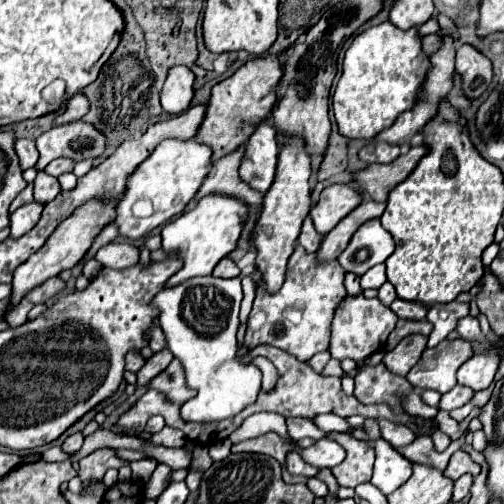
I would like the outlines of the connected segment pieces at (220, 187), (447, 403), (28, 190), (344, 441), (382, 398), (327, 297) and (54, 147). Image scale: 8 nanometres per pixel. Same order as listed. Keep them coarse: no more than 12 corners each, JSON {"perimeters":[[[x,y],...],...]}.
{"perimeters":[[[242,146],[210,168],[196,200],[206,194],[260,194],[238,176]],[[456,384],[442,394],[438,410],[454,410],[470,402],[470,388]],[[28,184],[10,204],[10,212],[32,202],[32,184]],[[347,433],[326,435],[348,456],[332,468],[338,486],[356,488],[372,476],[374,450]],[[384,364],[360,366],[354,396],[362,404],[386,402],[404,412],[396,394],[414,392]],[[296,246],[282,288],[256,286],[238,356],[270,344],[300,362],[328,350],[344,270]],[[80,120],[54,126],[36,140],[44,170],[56,158],[96,158],[106,138]]]}

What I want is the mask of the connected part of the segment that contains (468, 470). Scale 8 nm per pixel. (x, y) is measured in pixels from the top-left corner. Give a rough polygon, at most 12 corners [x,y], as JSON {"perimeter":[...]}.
{"perimeter":[[458,450],[450,456],[444,476],[458,480],[476,476],[480,466],[470,454]]}

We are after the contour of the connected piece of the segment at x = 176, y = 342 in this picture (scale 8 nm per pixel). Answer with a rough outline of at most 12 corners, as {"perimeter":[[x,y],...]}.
{"perimeter":[[196,276],[154,304],[182,360],[188,422],[236,416],[262,372],[236,358],[240,276]]}

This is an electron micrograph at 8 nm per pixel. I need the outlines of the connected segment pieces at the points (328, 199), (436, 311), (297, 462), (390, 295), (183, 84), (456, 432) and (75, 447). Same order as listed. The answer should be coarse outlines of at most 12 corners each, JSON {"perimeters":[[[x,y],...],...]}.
{"perimeters":[[[352,184],[322,190],[310,216],[328,234],[362,202]],[[434,304],[426,320],[434,326],[428,348],[442,342],[468,316],[468,304]],[[298,452],[288,454],[286,466],[290,474],[316,476],[320,468],[306,464]],[[390,282],[382,284],[378,290],[378,300],[390,306],[396,298],[394,286]],[[174,66],[160,90],[162,110],[180,114],[190,106],[194,74]],[[451,417],[437,421],[439,429],[452,441],[464,433],[459,423]],[[82,432],[66,438],[62,450],[70,456],[82,448]]]}

